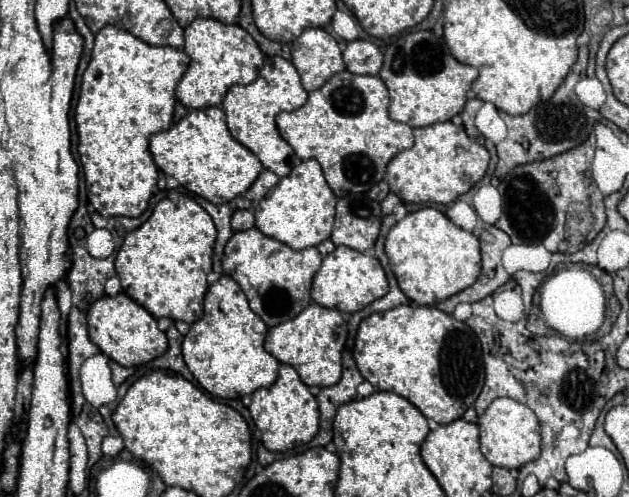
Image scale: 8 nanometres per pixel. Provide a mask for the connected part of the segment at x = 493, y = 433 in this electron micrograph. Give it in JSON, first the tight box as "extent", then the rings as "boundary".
{"extent":[478,397,540,469],"boundary":[[[502,397],[490,403],[490,407],[478,419],[482,455],[498,467],[520,469],[522,465],[538,459],[540,455],[540,423],[534,411],[514,399]]]}

